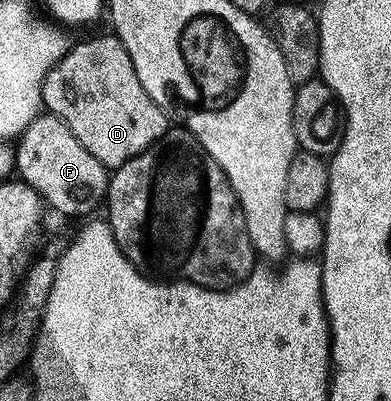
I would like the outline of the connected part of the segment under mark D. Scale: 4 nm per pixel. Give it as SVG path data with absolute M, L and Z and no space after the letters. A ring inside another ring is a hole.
M114 33L95 35L92 39L83 39L79 44L68 46L66 53L52 65L49 73L43 78L43 105L50 114L57 118L101 161L101 165L114 169L125 165L145 149L149 149L169 130L169 116L145 93L145 85L137 81L137 69Z

